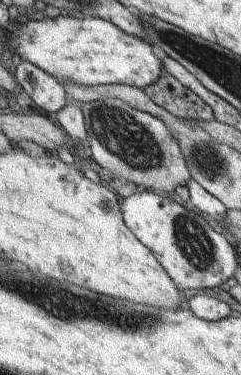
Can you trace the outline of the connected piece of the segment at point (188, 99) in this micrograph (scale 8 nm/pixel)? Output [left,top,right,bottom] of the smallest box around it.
[143,71,214,121]

